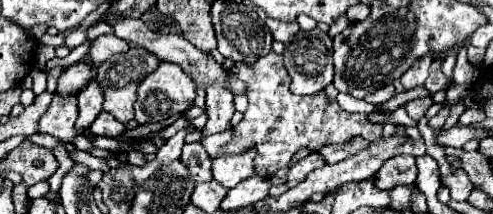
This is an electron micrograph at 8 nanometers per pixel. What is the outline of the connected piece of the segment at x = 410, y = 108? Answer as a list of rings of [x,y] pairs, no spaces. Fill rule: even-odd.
[[[427,97],[427,99],[415,99],[415,101],[409,101],[407,103],[407,115],[415,121],[427,117],[427,109],[433,105],[433,101]]]

